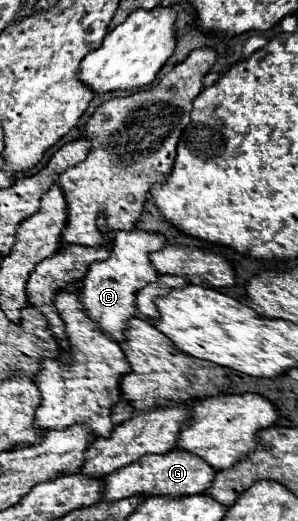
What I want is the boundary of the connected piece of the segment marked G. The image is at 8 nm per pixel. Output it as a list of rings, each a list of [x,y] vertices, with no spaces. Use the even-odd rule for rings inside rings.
[[[173,448],[169,452],[165,452],[163,456],[159,454],[147,454],[143,458],[139,458],[133,464],[127,464],[115,472],[111,472],[109,476],[105,476],[105,492],[103,492],[103,500],[119,500],[119,498],[127,498],[127,496],[135,496],[135,494],[143,494],[143,496],[185,496],[185,494],[201,494],[205,492],[211,482],[215,478],[215,468],[207,466],[199,456],[181,450],[181,448]]]

